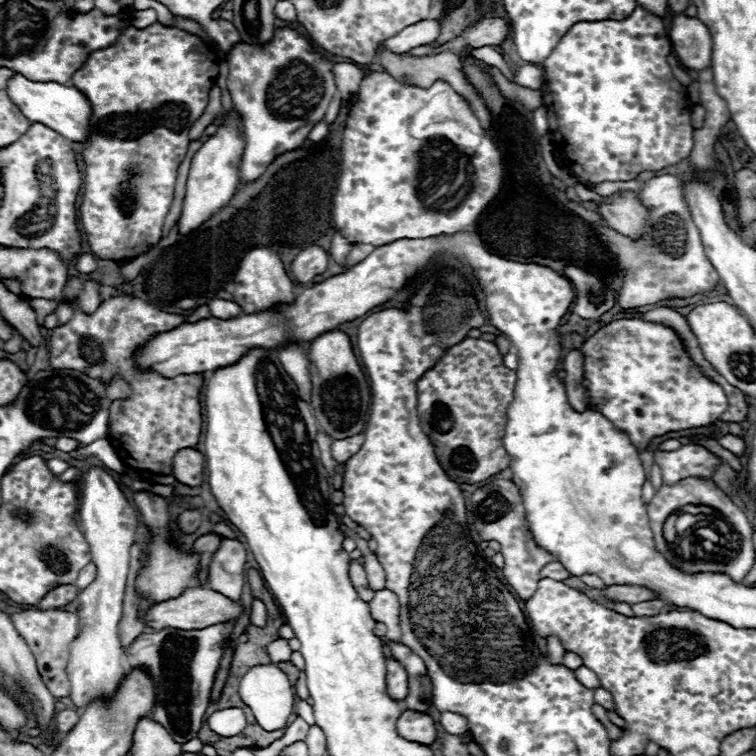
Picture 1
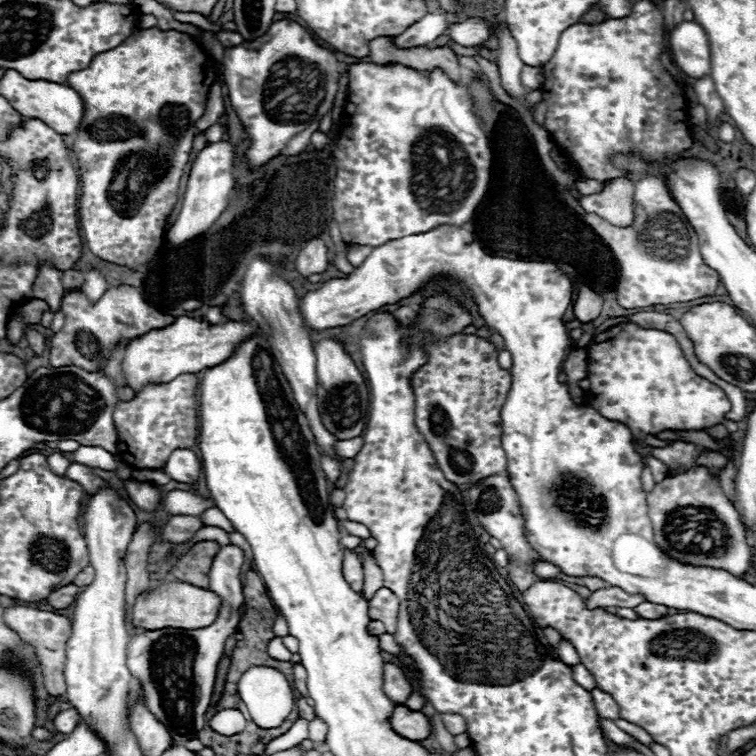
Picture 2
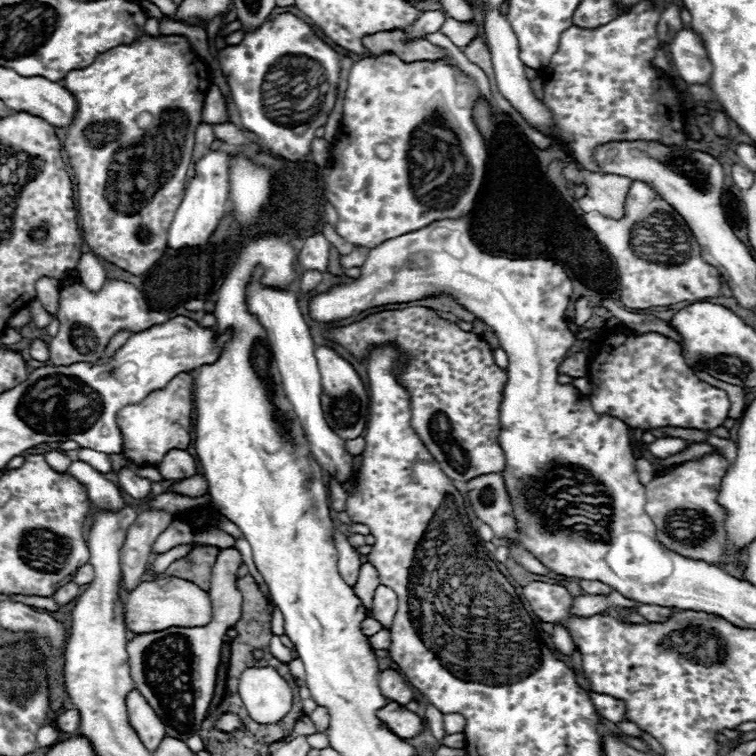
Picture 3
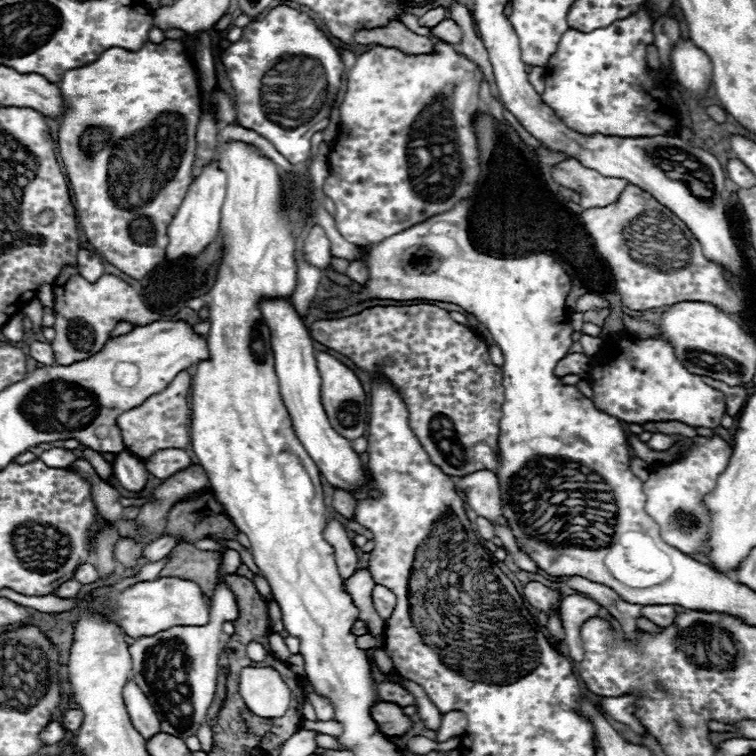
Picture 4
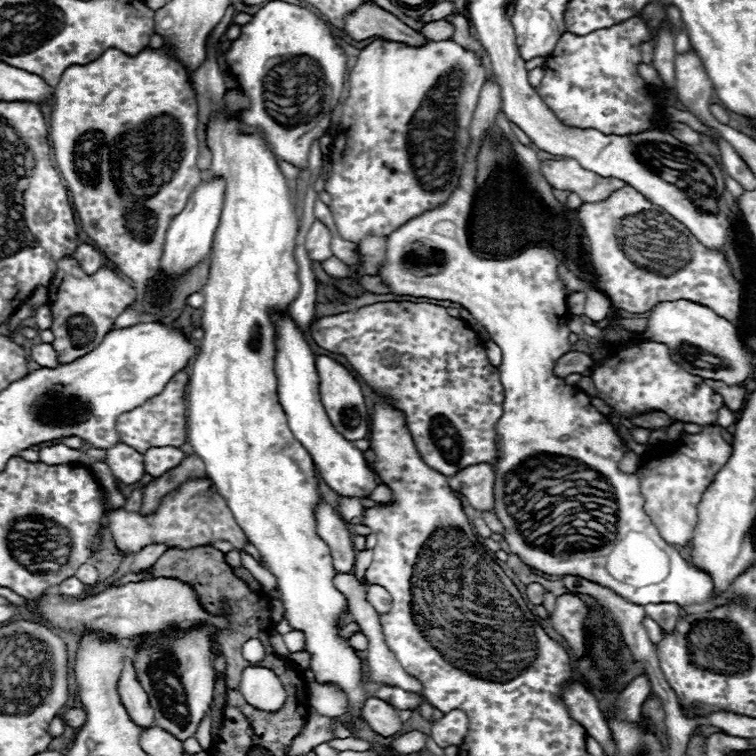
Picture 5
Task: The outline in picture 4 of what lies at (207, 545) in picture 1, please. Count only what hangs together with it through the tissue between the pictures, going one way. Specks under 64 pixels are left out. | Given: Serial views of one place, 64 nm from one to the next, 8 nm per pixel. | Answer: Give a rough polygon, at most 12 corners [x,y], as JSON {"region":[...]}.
{"region":[[178,544],[160,576],[178,576],[214,594],[222,552]]}

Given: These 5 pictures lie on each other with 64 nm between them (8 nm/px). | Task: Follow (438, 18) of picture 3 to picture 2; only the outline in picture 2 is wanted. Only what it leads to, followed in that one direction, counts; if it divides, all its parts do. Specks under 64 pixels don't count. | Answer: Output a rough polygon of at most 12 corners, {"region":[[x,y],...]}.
{"region":[[426,14],[394,38],[398,48],[432,44],[446,14]]}

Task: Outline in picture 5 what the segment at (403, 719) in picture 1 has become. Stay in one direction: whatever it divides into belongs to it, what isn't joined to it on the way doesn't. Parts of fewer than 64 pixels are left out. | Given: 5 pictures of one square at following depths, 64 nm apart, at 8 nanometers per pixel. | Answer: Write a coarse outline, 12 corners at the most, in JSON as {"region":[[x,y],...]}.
{"region":[[378,698],[362,708],[366,724],[382,736],[402,732],[398,708]]}

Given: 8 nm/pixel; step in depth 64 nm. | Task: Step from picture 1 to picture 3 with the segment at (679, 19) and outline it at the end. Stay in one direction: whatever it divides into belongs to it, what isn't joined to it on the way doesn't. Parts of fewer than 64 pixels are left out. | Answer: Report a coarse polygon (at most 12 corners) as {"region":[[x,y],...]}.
{"region":[[682,28],[668,44],[688,84],[706,84],[712,64],[700,36]]}

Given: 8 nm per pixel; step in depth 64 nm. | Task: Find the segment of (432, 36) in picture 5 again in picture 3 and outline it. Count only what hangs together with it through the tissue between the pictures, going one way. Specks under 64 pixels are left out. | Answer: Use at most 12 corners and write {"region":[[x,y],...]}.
{"region":[[448,18],[440,32],[460,48],[480,36],[478,22]]}

